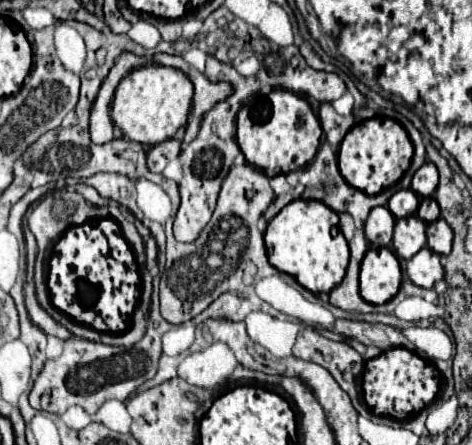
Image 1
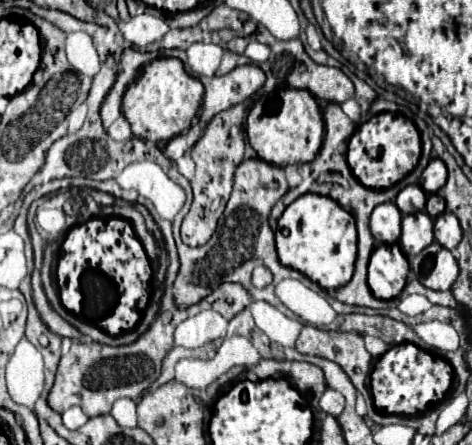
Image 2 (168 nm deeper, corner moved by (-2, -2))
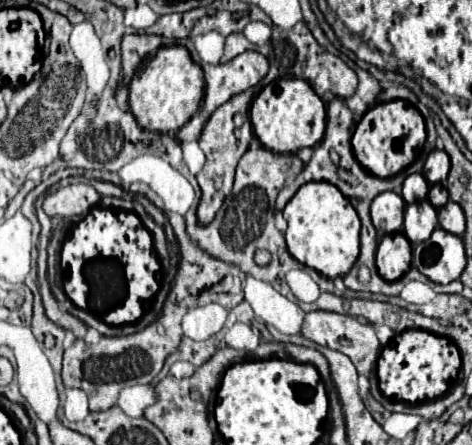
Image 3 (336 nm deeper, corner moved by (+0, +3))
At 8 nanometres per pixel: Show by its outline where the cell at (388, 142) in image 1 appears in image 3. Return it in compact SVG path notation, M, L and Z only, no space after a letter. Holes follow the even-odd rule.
M388 101L372 107L352 133L352 151L356 161L376 177L394 177L406 169L422 151L426 141L426 127L420 111L406 101Z

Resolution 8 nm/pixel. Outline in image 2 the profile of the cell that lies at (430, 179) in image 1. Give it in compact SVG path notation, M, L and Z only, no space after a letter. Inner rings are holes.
M434 158L434 160L430 160L430 164L424 170L422 180L420 180L420 186L428 194L434 194L434 192L438 192L446 184L446 176L448 176L446 164L440 158Z

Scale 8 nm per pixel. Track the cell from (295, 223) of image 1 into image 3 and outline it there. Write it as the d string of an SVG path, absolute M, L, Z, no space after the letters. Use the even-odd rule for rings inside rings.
M312 181L302 185L282 211L288 221L286 247L302 265L334 279L346 275L358 259L360 249L360 219L350 201L330 183Z

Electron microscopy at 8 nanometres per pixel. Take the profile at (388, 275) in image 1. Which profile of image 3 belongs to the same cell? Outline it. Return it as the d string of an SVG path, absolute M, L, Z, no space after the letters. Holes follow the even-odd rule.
M402 233L384 237L378 245L376 267L384 281L398 281L410 269L410 241Z

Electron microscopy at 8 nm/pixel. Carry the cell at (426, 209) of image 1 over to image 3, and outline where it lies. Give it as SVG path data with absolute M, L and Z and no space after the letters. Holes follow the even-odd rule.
M436 183L436 185L432 185L430 187L430 193L428 193L428 201L438 209L438 207L442 207L442 205L446 205L446 201L448 201L448 191L440 185L440 183Z

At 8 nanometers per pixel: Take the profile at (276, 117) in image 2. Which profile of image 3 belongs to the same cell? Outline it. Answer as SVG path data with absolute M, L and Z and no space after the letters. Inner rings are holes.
M276 79L252 101L250 119L254 135L266 149L274 153L296 153L298 149L312 147L322 139L326 127L326 107L308 81Z

